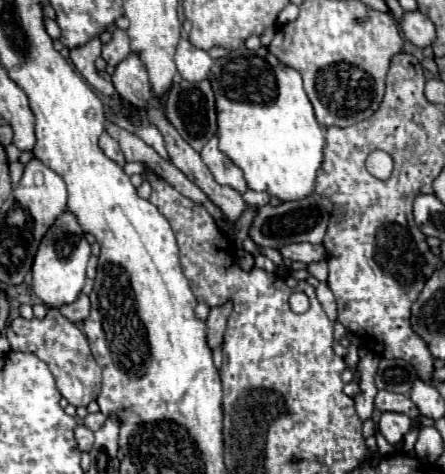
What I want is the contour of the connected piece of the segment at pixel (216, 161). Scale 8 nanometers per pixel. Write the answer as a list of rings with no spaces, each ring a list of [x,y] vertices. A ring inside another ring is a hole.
[[[211,137],[209,143],[203,147],[201,151],[201,159],[205,161],[205,165],[209,167],[211,175],[215,177],[217,183],[221,185],[229,185],[233,187],[235,191],[239,191],[241,195],[249,189],[247,187],[247,181],[241,173],[239,167],[235,167],[225,155],[221,155],[221,151],[217,149],[217,137]]]

